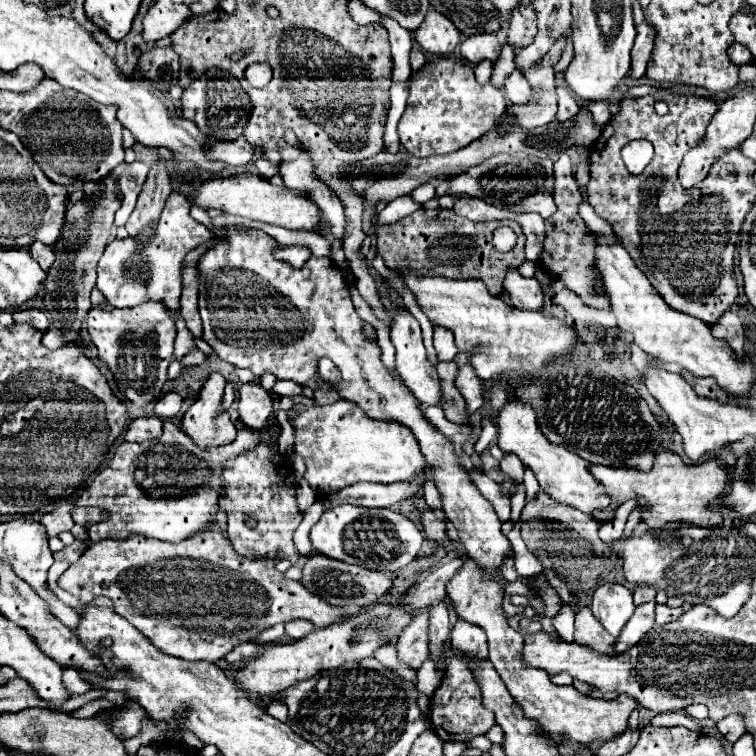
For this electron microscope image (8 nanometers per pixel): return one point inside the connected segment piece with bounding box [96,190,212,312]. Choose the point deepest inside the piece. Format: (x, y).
(126, 276)

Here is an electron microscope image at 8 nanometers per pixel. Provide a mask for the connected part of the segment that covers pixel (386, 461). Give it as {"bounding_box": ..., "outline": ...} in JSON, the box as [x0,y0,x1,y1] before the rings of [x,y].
{"bounding_box":[294,400,426,498],"outline":[[[336,400],[328,406],[298,406],[300,412],[294,416],[296,432],[294,432],[294,450],[306,462],[306,482],[312,486],[318,498],[326,498],[336,494],[338,490],[356,484],[356,482],[380,482],[380,484],[394,484],[394,482],[410,482],[414,476],[422,474],[426,468],[426,460],[418,448],[416,438],[412,438],[410,430],[404,430],[398,422],[380,422],[370,420],[354,402]]]}

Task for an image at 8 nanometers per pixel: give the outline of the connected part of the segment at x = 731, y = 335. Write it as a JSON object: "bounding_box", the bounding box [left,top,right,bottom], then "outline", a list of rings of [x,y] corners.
{"bounding_box":[712,310,744,358],"outline":[[[728,310],[728,314],[724,314],[724,318],[716,322],[716,326],[712,326],[712,336],[726,340],[736,358],[744,356],[744,328],[740,318],[732,310]]]}

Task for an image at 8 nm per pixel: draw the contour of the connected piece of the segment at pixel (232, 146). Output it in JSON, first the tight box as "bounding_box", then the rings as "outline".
{"bounding_box":[212,138,254,166],"outline":[[[238,138],[236,142],[212,142],[212,158],[220,158],[230,166],[246,166],[252,162],[254,148],[246,142],[246,138]]]}

